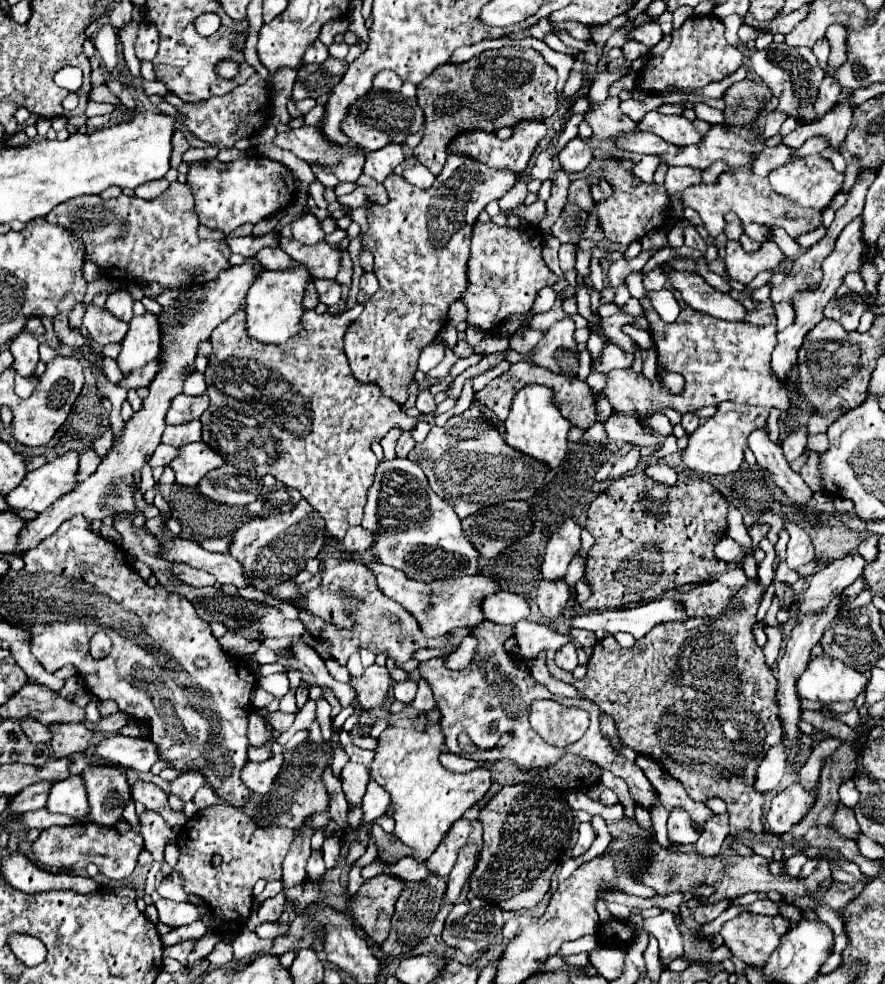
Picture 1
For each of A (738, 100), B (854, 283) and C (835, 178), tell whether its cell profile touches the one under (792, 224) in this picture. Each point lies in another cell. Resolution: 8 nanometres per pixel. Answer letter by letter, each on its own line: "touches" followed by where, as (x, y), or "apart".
A: touches (737, 170)
B: apart
C: touches (788, 199)

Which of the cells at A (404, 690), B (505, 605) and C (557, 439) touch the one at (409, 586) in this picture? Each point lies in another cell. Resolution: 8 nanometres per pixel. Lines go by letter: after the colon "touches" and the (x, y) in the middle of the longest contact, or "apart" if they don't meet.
A: apart
B: touches (484, 599)
C: apart

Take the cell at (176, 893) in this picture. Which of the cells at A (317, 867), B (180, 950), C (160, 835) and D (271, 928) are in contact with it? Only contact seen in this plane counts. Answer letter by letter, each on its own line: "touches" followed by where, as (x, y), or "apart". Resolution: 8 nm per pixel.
A: apart
B: apart
C: touches (167, 874)
D: apart

